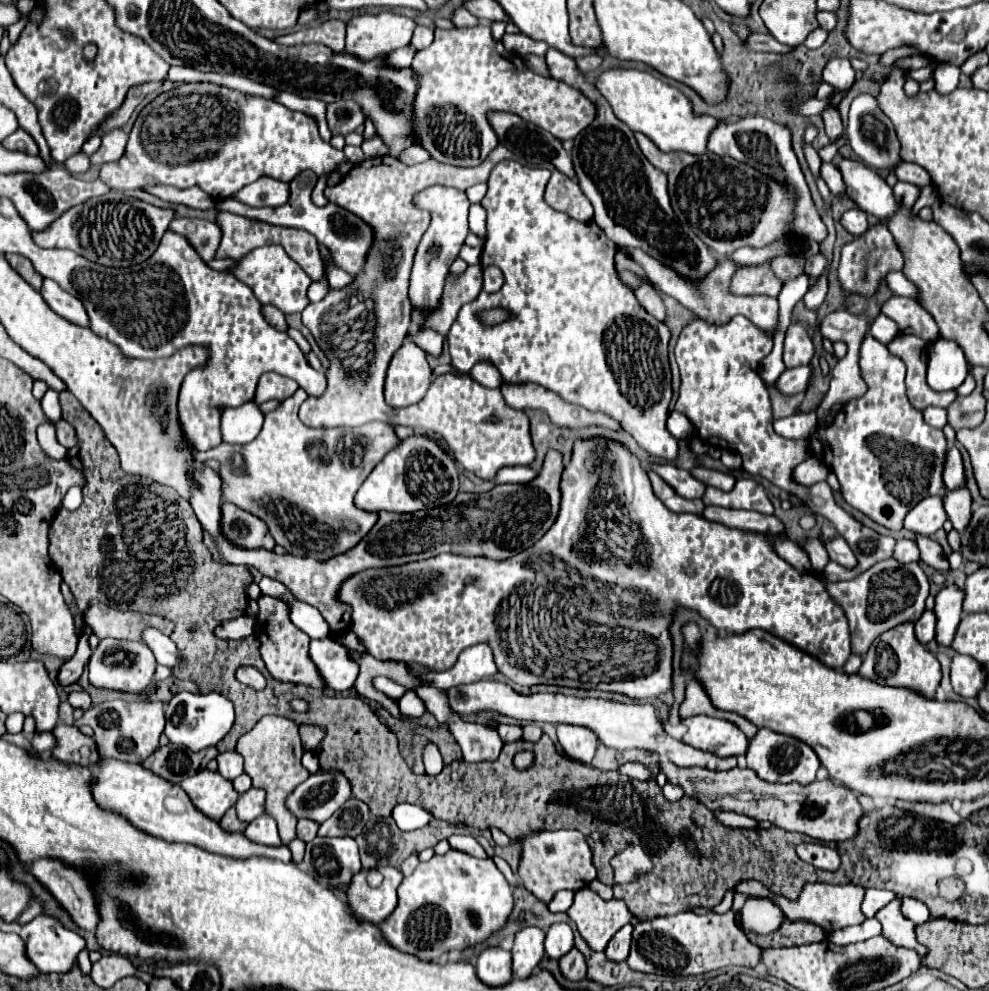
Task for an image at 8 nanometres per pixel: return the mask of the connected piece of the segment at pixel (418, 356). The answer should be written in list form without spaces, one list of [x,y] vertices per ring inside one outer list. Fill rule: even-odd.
[[[402,344],[394,354],[386,374],[386,402],[394,408],[416,404],[426,394],[430,382],[432,370],[426,362],[424,350],[416,344]]]

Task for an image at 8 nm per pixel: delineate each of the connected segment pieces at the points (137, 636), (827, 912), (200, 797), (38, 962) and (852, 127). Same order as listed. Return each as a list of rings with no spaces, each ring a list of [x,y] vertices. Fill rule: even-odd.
[[[92,602],[92,606],[84,612],[86,624],[92,632],[102,638],[122,638],[142,642],[142,632],[150,626],[158,628],[162,634],[172,634],[172,622],[162,616],[146,616],[140,612],[122,612],[100,602]]]
[[[756,880],[740,881],[735,891],[772,898],[778,906],[782,906],[782,910],[784,910],[788,920],[804,920],[804,922],[810,922],[810,924],[816,924],[816,926],[824,928],[824,932],[832,932],[836,928],[844,928],[844,926],[864,922],[864,914],[860,910],[860,896],[864,896],[864,888],[856,886],[856,884],[836,886],[836,884],[824,884],[824,882],[808,882],[808,884],[804,884],[804,888],[802,888],[802,892],[800,892],[800,896],[796,900],[786,900],[783,896],[770,892]]]
[[[208,768],[182,780],[180,786],[186,790],[194,806],[214,820],[220,820],[224,812],[232,808],[238,800],[238,794],[232,788],[232,782],[220,776],[220,772],[208,770]]]
[[[40,914],[28,924],[12,922],[12,932],[20,934],[20,938],[26,944],[26,956],[28,960],[40,970],[40,972],[68,972],[74,962],[78,952],[84,948],[84,938],[78,932],[72,932],[62,926],[62,922],[54,916]]]
[[[860,94],[852,102],[852,108],[850,108],[850,114],[848,114],[846,136],[848,136],[848,144],[860,156],[860,160],[866,166],[874,168],[874,170],[894,172],[894,168],[902,162],[902,158],[900,158],[900,142],[896,138],[896,130],[894,130],[890,118],[884,116],[882,110],[878,110],[876,100],[870,94]]]

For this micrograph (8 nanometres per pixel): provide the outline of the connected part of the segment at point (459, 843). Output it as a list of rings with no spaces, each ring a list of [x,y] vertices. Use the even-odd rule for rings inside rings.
[[[452,836],[452,838],[448,838],[448,842],[450,842],[450,848],[454,848],[454,850],[466,852],[466,854],[476,856],[476,858],[486,858],[484,848],[472,836]]]

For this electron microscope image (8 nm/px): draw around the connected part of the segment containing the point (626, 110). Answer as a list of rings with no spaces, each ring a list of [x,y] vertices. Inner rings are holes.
[[[612,68],[600,74],[596,80],[596,88],[612,106],[616,118],[626,122],[630,130],[646,134],[662,152],[688,152],[688,154],[704,154],[708,148],[708,136],[720,122],[734,122],[739,116],[718,120],[708,114],[694,114],[692,102],[674,86],[664,84],[648,72],[640,70],[622,70]]]

